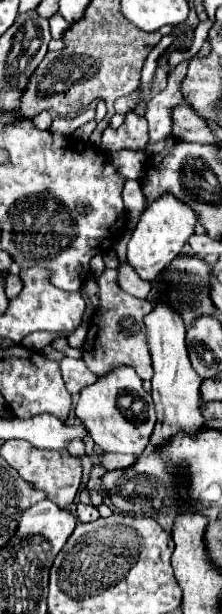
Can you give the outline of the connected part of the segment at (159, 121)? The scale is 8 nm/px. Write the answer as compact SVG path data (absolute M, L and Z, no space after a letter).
M184 59L178 67L174 67L172 73L168 75L168 87L162 93L158 93L156 97L148 99L148 103L146 103L146 119L148 119L152 143L166 141L172 135L172 109L176 105L184 103L178 87L180 87L182 75L188 69L188 61L190 59Z

